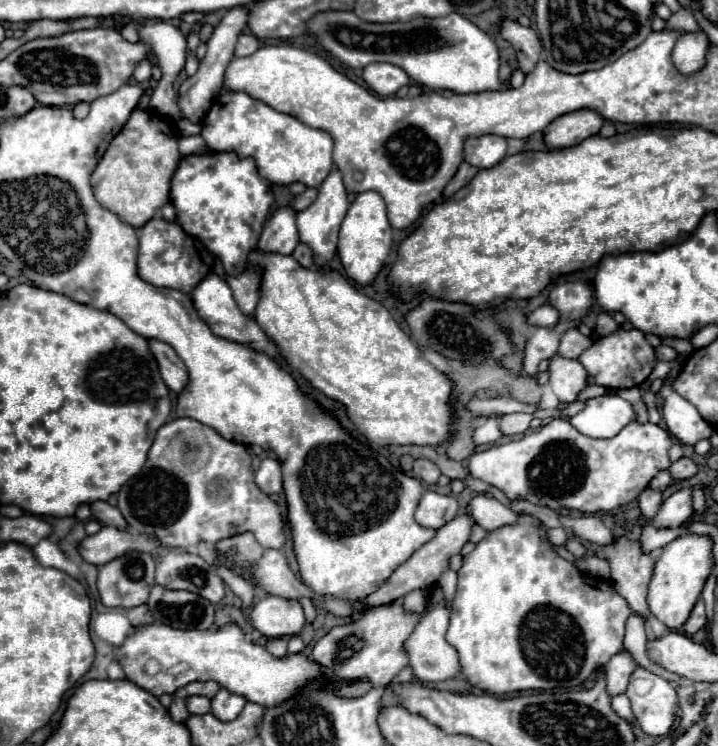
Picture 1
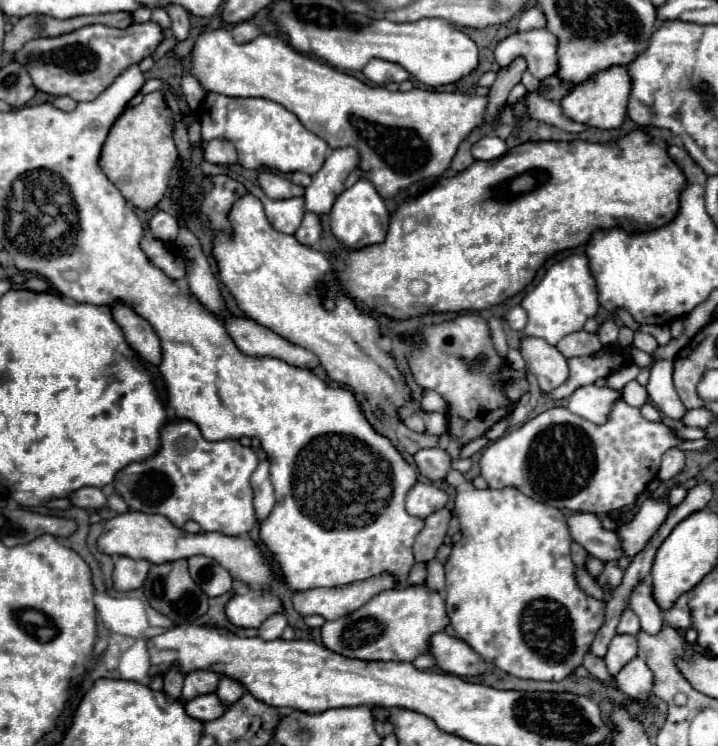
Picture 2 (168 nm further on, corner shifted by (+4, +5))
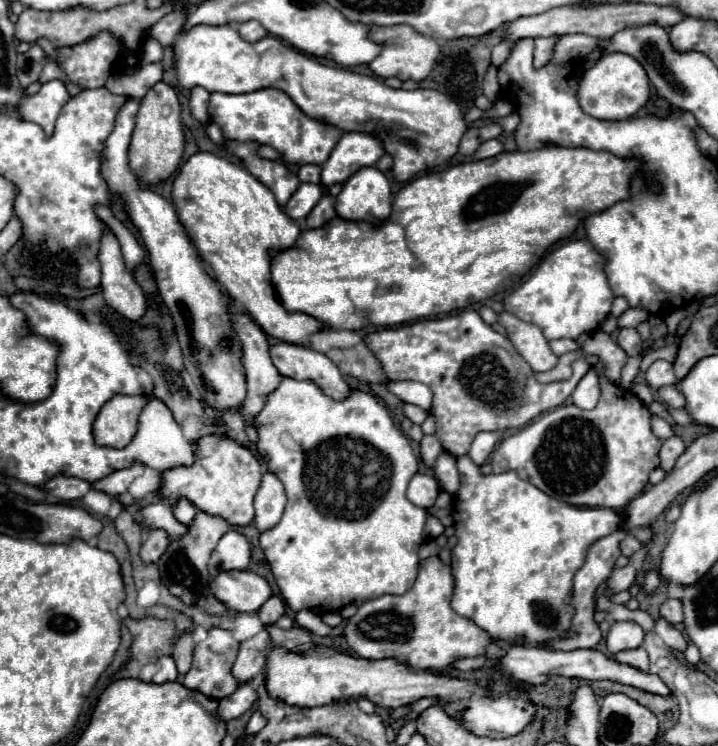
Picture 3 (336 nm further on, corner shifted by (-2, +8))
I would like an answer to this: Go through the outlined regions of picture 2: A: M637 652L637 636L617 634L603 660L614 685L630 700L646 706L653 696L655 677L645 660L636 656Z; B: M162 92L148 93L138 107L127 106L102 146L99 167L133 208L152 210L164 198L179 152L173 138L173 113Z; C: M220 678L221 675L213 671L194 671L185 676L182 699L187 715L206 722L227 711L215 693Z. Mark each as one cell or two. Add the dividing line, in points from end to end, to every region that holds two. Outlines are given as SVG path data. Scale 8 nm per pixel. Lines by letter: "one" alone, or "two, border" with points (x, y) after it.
A: two, border (637, 656), (632, 658), (613, 678)
B: one
C: two, border (214, 693), (197, 694), (183, 700)

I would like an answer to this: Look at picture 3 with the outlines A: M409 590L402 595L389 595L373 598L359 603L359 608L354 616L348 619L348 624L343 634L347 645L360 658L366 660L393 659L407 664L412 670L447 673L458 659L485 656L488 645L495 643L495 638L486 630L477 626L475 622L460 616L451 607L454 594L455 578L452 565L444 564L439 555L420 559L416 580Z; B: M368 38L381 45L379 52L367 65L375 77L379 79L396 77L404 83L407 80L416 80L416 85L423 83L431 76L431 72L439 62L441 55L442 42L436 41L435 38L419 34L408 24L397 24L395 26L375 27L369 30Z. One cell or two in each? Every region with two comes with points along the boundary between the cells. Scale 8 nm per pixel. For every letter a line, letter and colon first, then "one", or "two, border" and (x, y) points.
A: one
B: one

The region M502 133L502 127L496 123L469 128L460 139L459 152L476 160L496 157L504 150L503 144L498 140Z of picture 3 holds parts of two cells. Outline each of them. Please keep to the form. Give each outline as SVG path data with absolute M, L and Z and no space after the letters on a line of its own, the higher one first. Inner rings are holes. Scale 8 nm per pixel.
M496 123L483 125L481 128L469 128L460 139L459 152L463 156L473 157L474 152L483 142L493 138L498 139L502 133L502 127Z
M491 139L483 142L474 152L473 158L476 160L487 160L488 158L496 157L504 150L503 144L498 139Z

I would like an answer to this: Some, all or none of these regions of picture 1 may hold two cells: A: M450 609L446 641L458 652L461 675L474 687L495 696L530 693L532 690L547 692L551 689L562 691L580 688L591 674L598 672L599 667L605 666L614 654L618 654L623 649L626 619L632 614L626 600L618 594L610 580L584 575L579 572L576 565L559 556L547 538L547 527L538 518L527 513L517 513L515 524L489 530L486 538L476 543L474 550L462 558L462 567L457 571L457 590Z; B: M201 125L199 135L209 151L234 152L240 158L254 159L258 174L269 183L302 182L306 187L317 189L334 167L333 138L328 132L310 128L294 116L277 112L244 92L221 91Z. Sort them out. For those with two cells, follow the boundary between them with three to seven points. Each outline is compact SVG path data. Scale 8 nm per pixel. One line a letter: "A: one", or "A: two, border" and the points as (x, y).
A: one
B: one

